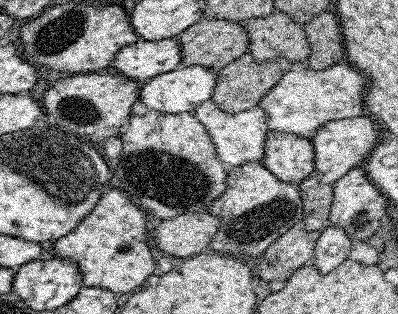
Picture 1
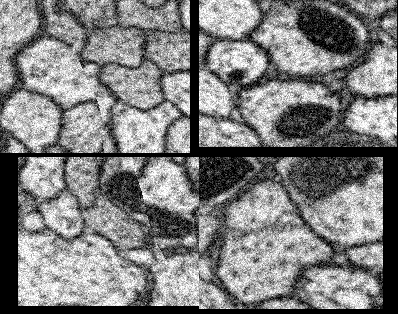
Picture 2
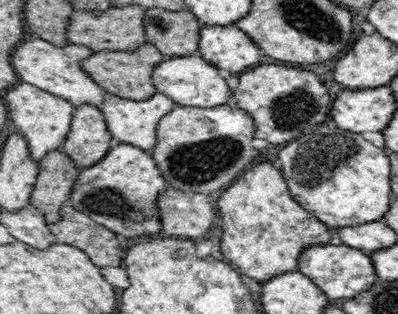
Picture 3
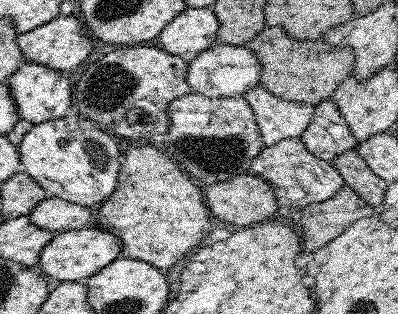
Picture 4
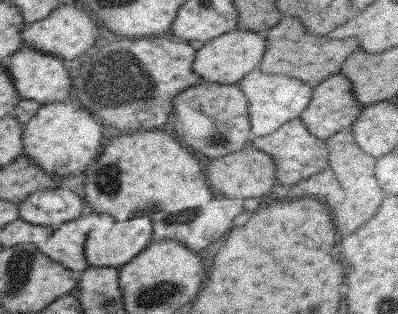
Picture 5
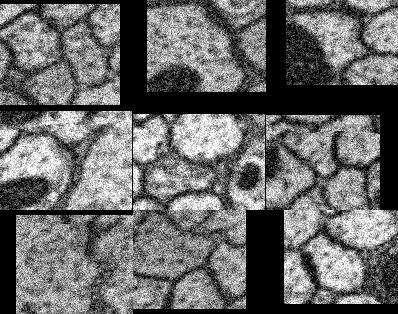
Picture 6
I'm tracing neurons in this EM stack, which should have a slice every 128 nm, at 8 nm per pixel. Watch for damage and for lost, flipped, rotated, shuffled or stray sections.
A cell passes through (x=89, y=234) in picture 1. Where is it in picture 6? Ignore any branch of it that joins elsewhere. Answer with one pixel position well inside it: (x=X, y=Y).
(x=183, y=63)

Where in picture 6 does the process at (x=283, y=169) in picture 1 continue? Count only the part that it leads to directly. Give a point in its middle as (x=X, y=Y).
(x=195, y=300)

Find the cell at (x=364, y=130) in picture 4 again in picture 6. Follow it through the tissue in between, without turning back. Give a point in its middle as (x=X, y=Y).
(x=237, y=270)

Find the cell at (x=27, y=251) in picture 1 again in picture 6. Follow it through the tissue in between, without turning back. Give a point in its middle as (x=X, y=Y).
(x=201, y=209)

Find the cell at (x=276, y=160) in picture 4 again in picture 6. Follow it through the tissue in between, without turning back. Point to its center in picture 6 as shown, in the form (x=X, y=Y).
(x=35, y=45)

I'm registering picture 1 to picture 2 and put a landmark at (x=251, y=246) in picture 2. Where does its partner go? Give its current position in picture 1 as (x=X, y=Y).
(x=131, y=238)

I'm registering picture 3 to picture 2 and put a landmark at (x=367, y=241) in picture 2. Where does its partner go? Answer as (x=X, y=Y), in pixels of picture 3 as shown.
(x=370, y=230)

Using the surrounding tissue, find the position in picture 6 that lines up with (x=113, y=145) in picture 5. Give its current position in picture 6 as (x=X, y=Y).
(x=250, y=153)

